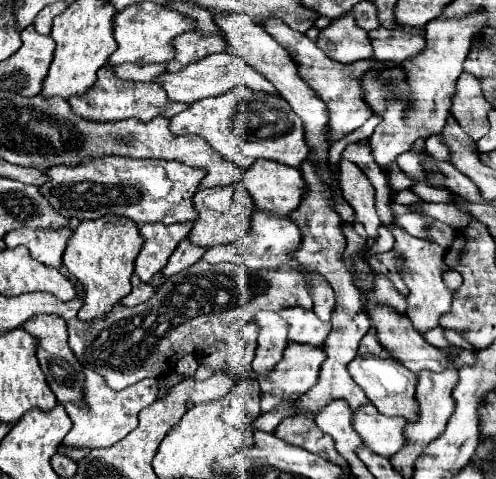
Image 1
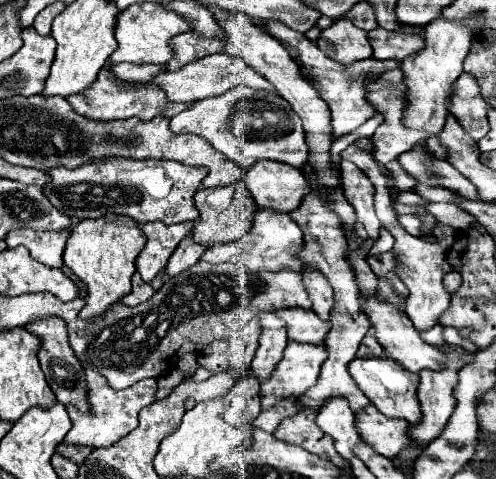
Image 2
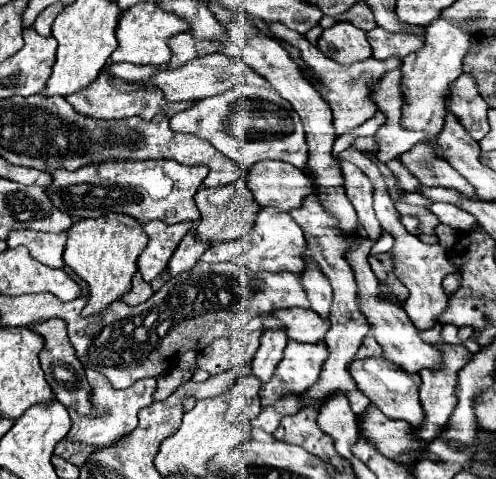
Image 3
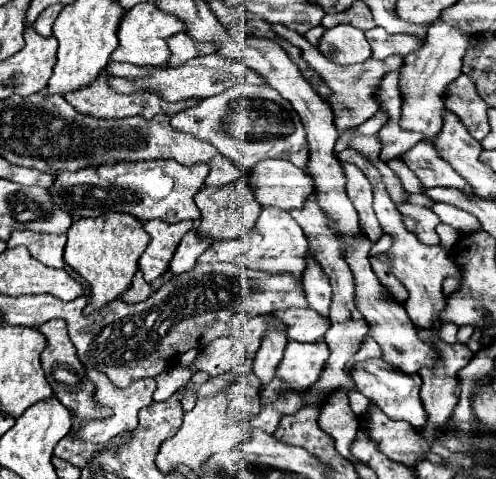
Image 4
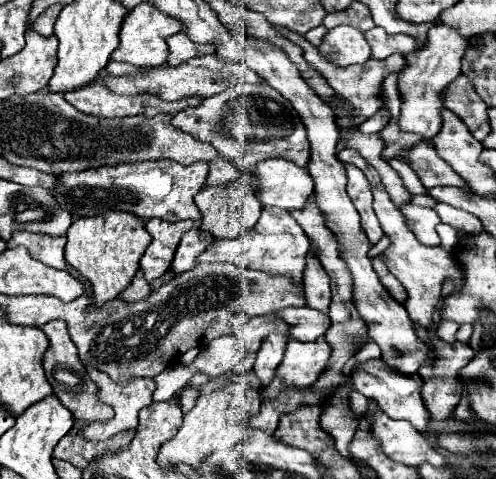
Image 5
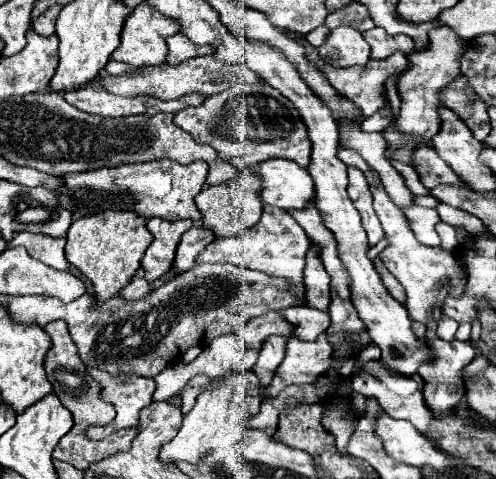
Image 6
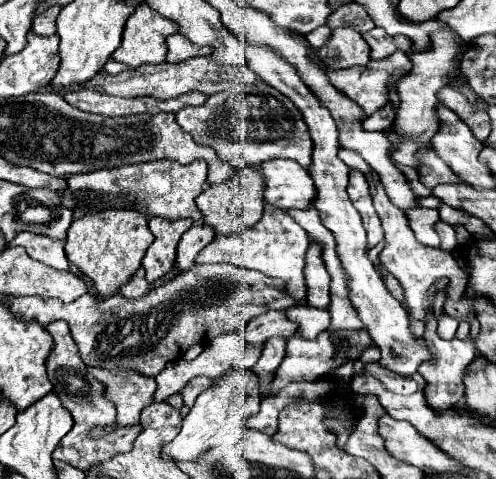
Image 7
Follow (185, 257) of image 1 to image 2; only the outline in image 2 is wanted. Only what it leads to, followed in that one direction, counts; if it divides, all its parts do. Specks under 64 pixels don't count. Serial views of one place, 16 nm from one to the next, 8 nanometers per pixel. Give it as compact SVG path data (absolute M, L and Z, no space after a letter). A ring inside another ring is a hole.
M186 236L186 238L178 244L178 248L174 250L174 256L168 260L168 266L164 268L164 274L176 276L176 274L180 274L182 270L194 266L194 264L200 260L200 256L204 254L204 250L206 250L206 246L194 244L194 242L190 240L190 236Z

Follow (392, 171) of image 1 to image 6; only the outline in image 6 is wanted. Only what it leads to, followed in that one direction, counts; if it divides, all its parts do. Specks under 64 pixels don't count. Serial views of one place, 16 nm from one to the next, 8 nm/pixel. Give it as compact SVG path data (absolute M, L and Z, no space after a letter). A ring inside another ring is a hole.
M391 160L391 163L393 167L403 176L405 184L414 195L430 194L430 190L421 183L419 176L412 167L396 160Z

